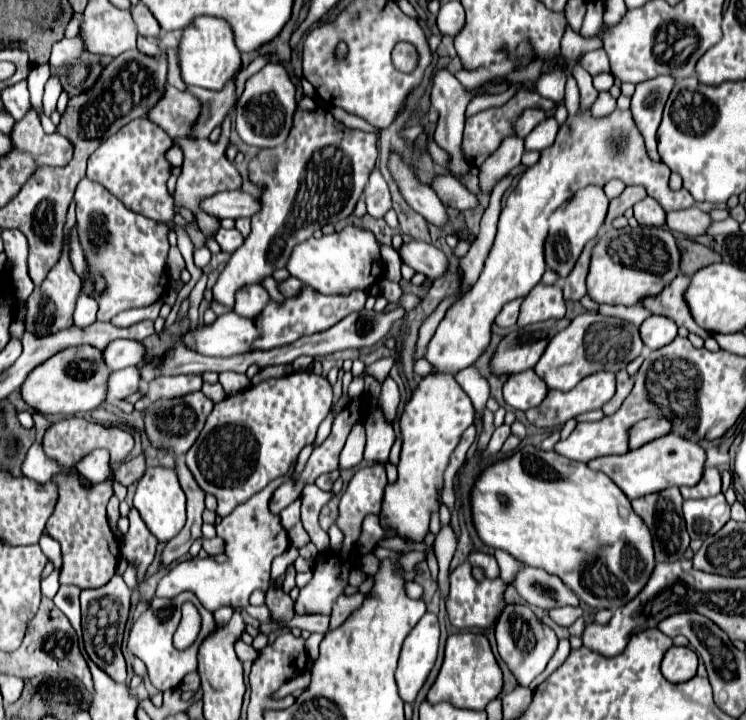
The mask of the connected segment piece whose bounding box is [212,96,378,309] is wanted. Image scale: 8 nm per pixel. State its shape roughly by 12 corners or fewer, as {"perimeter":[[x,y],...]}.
{"perimeter":[[302,96],[288,142],[260,150],[250,236],[212,300],[286,268],[352,214],[378,138]]}

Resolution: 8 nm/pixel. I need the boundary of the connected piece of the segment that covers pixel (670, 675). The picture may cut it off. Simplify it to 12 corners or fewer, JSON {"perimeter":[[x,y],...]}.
{"perimeter":[[672,646],[662,660],[668,682],[696,674],[698,656],[690,648]]}

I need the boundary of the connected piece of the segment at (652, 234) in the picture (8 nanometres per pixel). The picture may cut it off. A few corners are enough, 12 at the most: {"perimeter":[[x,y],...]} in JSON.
{"perimeter":[[666,228],[600,236],[588,272],[596,304],[634,306],[680,274]]}

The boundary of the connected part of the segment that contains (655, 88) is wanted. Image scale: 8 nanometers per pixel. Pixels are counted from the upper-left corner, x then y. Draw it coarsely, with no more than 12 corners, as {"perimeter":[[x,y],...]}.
{"perimeter":[[674,78],[636,86],[632,118],[644,136],[648,156],[660,162],[656,130]]}

